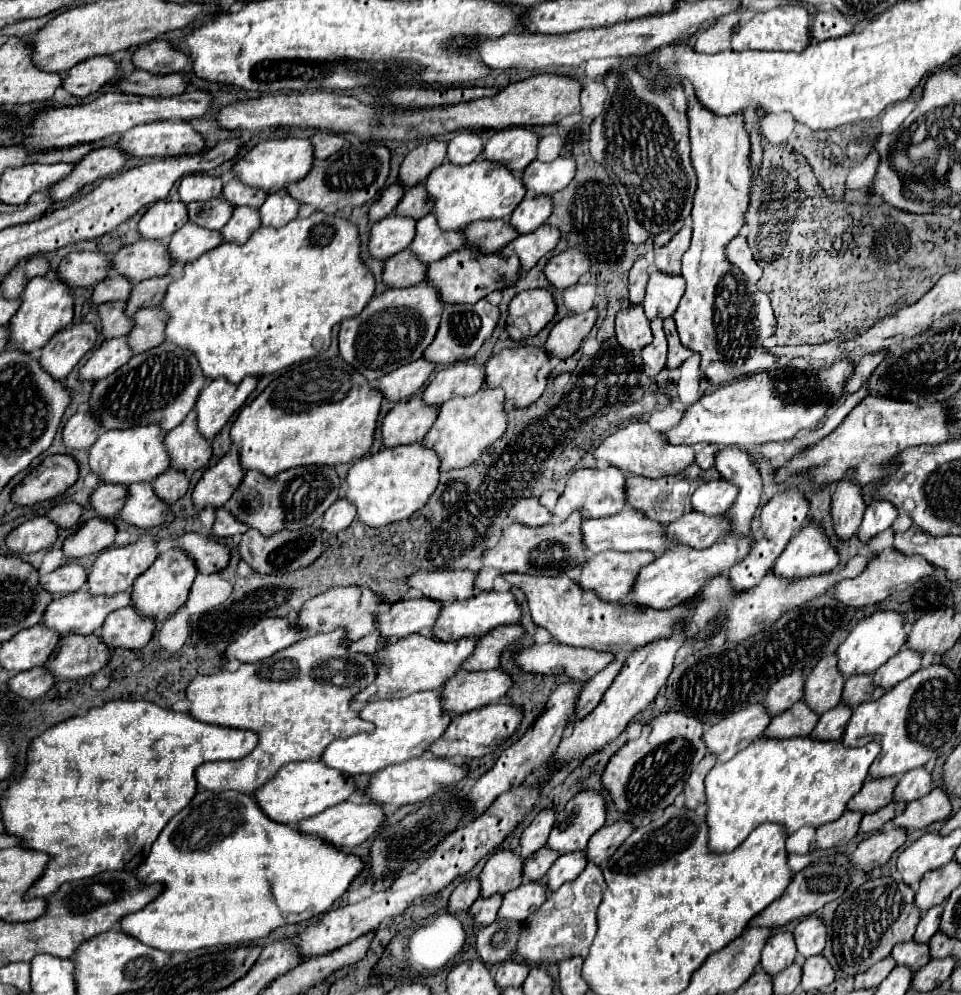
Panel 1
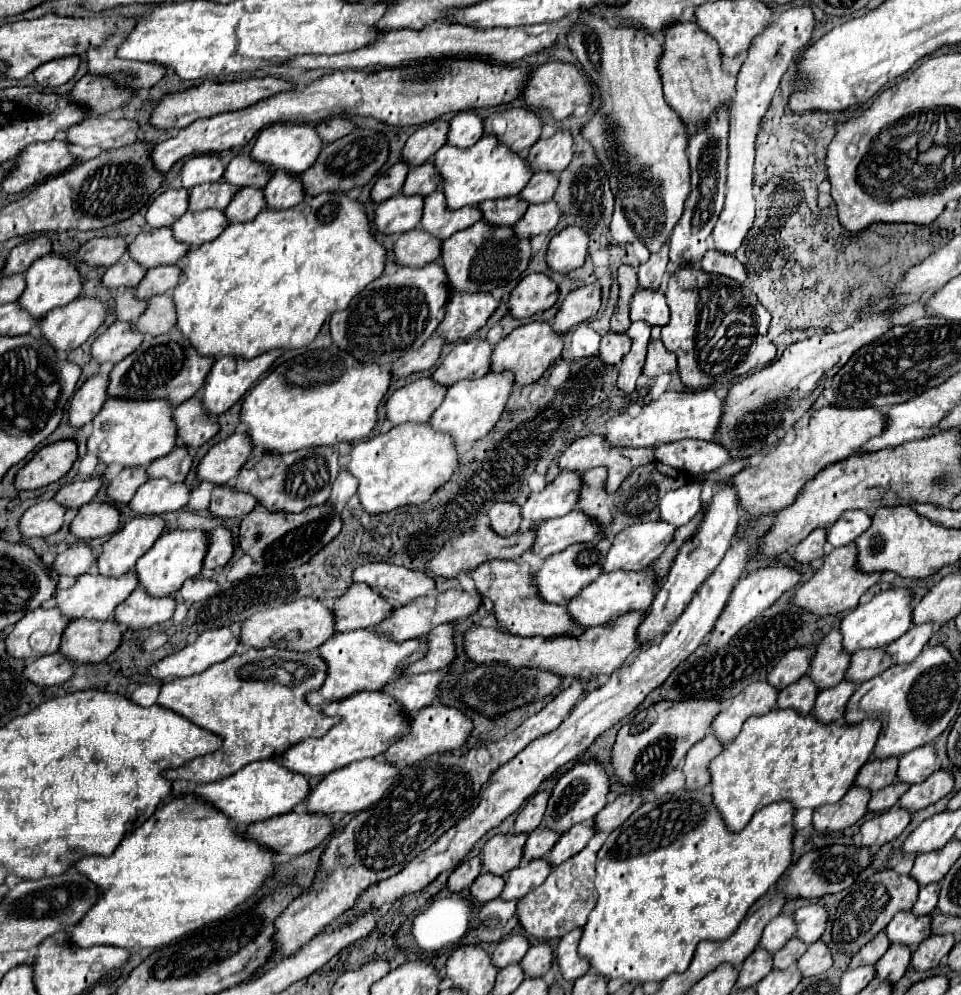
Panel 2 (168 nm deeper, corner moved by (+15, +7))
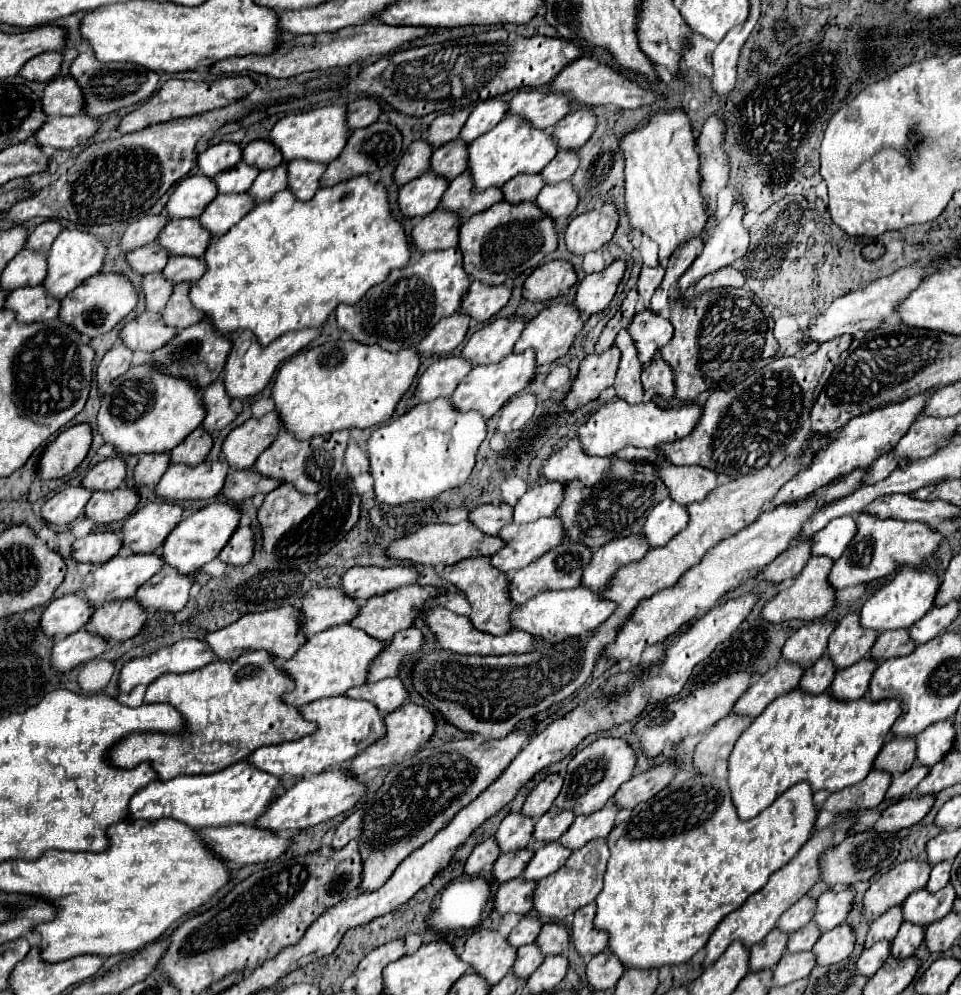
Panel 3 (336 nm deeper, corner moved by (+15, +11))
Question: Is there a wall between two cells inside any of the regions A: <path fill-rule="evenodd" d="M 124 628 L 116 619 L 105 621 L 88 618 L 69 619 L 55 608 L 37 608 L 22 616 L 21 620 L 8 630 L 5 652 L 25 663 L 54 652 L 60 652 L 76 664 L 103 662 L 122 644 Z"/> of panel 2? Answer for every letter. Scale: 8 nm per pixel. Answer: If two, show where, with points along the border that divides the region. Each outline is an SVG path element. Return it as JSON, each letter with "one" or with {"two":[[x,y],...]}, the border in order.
{"A":{"two":[[70,619],[60,637],[58,650]]}}

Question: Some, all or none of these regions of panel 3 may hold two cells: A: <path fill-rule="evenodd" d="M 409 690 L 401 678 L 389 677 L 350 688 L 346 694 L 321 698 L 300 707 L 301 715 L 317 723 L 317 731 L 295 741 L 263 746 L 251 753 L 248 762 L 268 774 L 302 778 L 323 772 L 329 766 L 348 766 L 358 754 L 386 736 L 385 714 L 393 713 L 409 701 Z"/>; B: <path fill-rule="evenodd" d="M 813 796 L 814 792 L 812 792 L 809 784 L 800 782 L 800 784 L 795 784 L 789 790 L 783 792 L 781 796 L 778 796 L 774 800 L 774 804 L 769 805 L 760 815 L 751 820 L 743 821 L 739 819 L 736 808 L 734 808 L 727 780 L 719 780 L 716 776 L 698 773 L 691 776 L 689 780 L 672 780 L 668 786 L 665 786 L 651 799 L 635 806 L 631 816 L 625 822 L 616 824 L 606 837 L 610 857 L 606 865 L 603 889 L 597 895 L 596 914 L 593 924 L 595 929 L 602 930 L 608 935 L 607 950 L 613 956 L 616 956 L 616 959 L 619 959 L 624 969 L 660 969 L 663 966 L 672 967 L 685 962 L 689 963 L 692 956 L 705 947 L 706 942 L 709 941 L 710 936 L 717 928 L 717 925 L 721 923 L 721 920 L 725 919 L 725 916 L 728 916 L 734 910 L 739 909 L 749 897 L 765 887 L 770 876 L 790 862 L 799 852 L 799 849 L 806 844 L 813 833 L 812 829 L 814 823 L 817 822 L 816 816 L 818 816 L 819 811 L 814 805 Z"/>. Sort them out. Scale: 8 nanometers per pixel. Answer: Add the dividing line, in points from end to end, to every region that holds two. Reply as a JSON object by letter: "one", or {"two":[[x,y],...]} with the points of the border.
{"A":{"two":[[345,695],[371,701],[384,714]]},"B":"one"}

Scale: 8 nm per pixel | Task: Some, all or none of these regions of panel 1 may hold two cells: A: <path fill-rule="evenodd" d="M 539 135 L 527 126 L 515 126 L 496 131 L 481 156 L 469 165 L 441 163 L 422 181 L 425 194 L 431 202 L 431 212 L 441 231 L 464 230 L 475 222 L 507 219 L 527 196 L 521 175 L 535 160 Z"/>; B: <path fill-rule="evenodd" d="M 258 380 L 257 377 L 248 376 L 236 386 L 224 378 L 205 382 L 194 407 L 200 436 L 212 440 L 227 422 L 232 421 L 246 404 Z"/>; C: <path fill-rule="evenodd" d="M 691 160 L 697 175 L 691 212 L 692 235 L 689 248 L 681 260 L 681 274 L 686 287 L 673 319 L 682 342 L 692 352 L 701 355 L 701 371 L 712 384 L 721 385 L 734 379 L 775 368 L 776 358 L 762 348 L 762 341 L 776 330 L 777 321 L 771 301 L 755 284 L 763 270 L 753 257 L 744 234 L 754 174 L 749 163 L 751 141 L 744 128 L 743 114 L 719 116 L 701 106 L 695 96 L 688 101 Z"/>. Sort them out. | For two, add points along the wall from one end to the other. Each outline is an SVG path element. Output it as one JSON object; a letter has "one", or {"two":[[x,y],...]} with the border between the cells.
{"A":{"two":[[480,157],[503,164],[520,178]]},"B":"one","C":{"two":[[743,232],[736,234],[727,243],[726,257],[754,284]]}}

